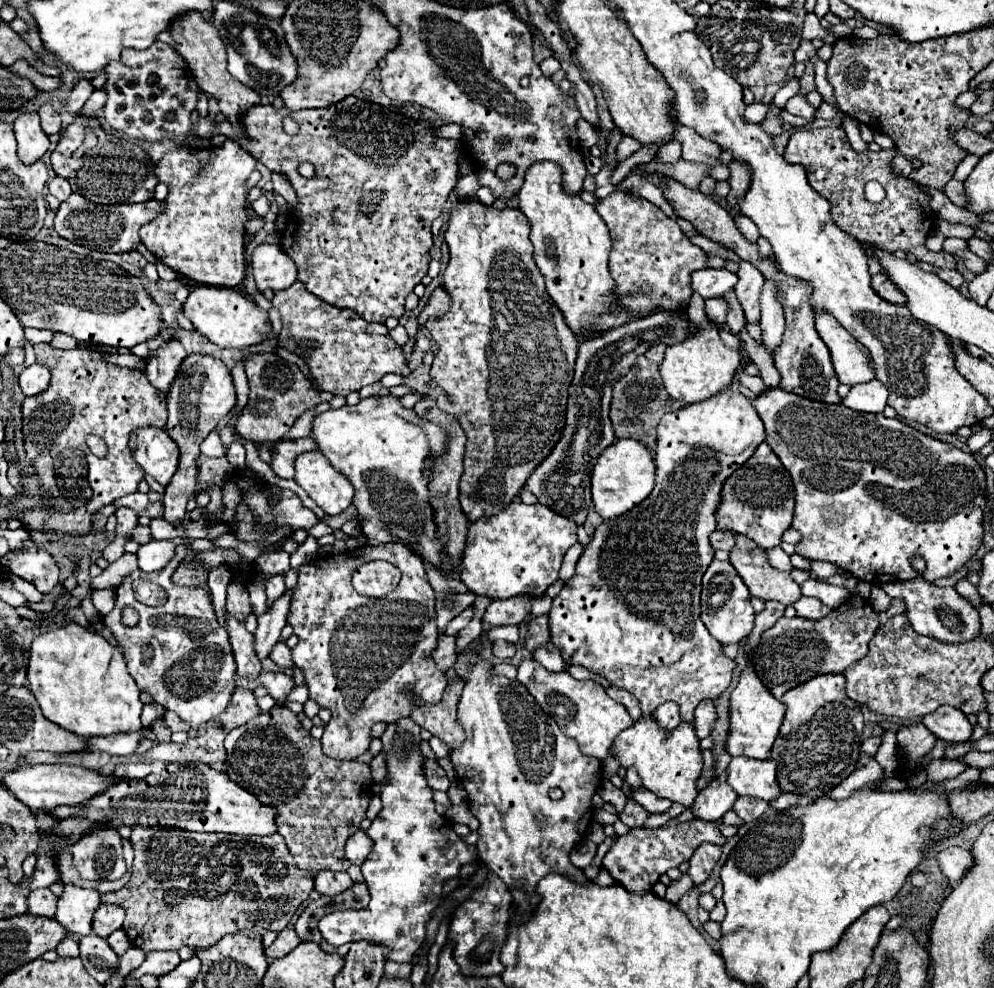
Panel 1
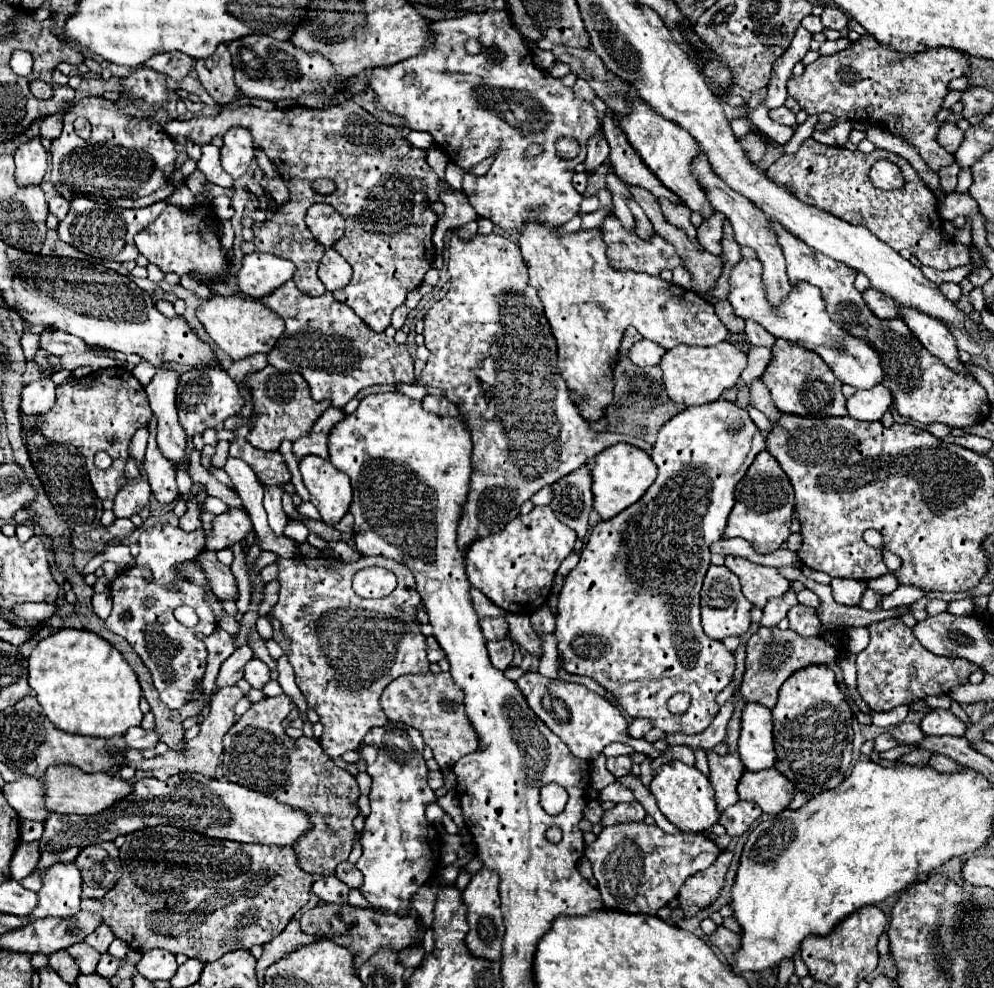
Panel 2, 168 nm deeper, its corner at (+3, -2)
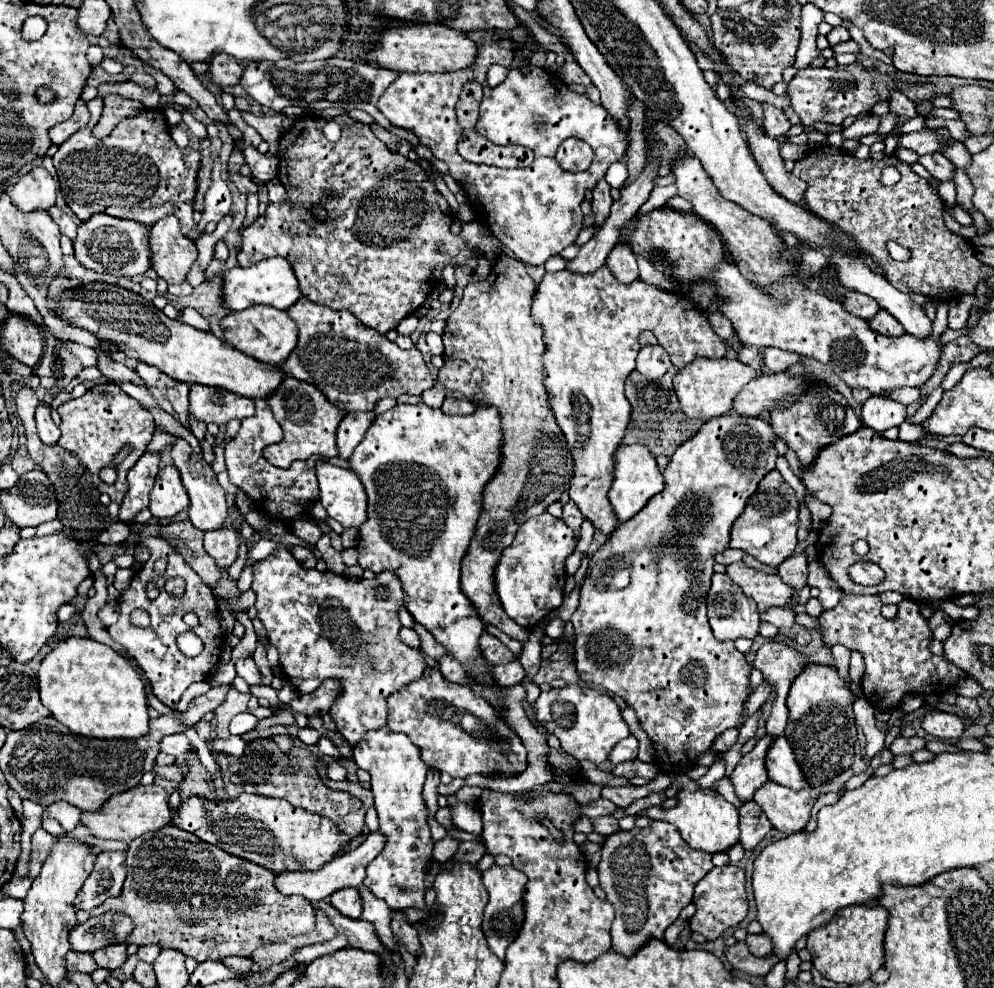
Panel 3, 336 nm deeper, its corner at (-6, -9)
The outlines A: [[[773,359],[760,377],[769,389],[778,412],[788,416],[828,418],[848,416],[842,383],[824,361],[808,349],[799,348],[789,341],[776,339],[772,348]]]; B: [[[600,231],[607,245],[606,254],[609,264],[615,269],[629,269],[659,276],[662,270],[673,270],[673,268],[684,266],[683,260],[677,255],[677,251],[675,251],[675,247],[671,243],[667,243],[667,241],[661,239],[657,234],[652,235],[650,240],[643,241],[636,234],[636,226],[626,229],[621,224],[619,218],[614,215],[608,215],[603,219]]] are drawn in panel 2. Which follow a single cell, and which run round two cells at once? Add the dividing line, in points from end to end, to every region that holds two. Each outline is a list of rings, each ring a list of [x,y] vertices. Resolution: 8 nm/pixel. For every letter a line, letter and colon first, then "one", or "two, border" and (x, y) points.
A: one
B: one

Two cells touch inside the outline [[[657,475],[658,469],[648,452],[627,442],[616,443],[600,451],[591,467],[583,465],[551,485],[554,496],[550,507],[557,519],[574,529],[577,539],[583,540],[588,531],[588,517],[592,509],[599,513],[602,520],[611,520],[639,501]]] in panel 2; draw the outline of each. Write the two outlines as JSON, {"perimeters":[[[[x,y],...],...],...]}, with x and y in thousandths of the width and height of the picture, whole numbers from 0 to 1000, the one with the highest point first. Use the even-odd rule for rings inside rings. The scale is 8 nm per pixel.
{"perimeters":[[[[624,447],[602,459],[595,472],[594,480],[597,515],[603,519],[606,526],[615,526],[647,503],[661,484],[662,475],[652,457],[631,447]]],[[[587,471],[554,491],[557,496],[554,515],[560,525],[577,535],[580,546],[586,547],[592,537],[592,523],[597,515],[594,476],[595,473]]]]}

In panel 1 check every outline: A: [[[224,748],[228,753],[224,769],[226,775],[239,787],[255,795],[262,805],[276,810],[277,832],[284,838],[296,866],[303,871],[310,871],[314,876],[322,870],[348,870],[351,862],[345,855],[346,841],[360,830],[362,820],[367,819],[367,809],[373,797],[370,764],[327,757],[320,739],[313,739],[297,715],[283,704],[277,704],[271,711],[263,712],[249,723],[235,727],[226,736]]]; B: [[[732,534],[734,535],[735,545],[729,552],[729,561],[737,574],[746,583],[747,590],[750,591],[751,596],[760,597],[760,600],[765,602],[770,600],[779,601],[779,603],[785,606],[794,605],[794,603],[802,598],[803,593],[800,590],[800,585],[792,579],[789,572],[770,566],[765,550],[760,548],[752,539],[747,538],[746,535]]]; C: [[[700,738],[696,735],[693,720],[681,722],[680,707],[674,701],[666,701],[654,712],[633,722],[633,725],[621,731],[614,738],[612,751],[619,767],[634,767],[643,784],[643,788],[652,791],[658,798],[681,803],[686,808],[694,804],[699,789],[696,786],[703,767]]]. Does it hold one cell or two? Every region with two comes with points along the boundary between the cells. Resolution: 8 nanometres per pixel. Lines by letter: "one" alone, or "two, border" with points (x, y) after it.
A: one
B: one
C: two, border (650, 714), (666, 729), (672, 729), (681, 722)

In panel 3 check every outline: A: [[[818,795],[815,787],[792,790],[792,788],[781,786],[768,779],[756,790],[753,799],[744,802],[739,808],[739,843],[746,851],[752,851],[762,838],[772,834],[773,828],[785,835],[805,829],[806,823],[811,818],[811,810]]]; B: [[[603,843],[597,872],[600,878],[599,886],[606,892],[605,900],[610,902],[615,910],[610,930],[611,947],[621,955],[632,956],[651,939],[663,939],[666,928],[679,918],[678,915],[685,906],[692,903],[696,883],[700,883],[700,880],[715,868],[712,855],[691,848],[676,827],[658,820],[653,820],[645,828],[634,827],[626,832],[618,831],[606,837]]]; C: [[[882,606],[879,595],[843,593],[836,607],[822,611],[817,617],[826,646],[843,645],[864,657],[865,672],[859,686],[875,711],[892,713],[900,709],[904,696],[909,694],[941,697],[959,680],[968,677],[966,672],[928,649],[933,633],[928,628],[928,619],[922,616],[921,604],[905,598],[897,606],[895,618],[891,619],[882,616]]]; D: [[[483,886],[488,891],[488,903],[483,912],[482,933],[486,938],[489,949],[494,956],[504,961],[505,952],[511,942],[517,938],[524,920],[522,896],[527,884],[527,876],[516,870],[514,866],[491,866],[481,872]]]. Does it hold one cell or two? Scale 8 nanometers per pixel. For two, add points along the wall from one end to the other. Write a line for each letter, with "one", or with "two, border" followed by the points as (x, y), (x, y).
A: two, border (753, 798), (763, 813), (773, 827)
B: one
C: one
D: one

